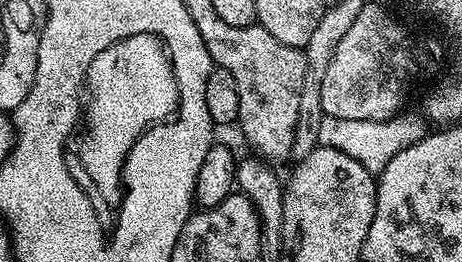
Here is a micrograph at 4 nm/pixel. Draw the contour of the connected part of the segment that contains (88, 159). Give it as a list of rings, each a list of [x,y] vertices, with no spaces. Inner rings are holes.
[[[130,38],[130,42],[122,42],[122,46],[114,46],[114,50],[106,50],[106,54],[102,54],[102,58],[110,58],[110,66],[106,66],[106,70],[102,70],[102,58],[94,58],[94,66],[90,66],[90,82],[94,82],[94,86],[90,86],[90,92],[84,96],[86,135],[82,138],[82,150],[79,149],[77,155],[84,168],[88,168],[88,176],[92,176],[96,188],[100,188],[100,196],[108,200],[111,208],[122,203],[122,176],[127,156],[134,149],[136,140],[143,137],[153,124],[173,117],[178,109],[179,90],[173,64],[170,58],[162,58],[163,50],[158,50],[158,42],[154,42],[154,38]],[[102,74],[110,74],[110,82],[102,82]]]

